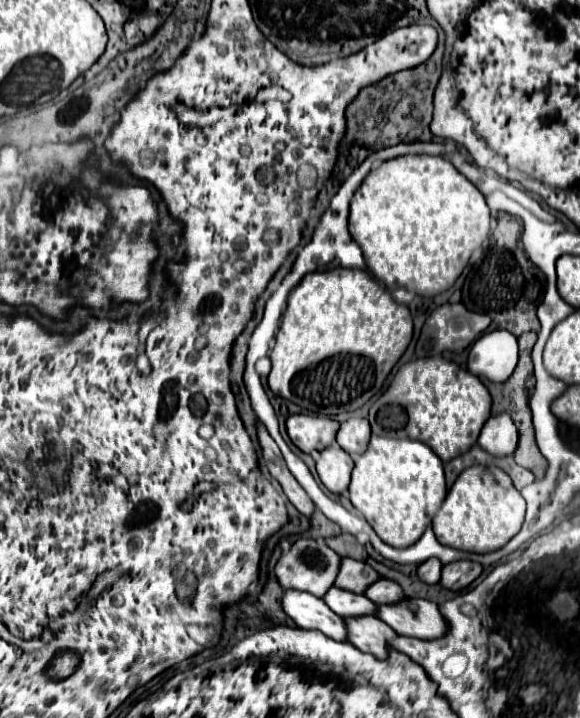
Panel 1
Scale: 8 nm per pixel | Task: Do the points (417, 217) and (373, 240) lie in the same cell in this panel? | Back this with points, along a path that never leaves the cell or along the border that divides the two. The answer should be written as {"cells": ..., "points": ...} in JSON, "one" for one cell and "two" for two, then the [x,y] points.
{"cells":"one","points":[[418,239],[405,253]]}

